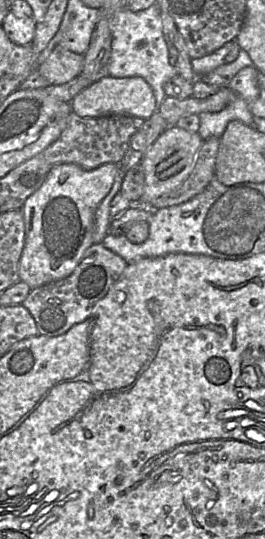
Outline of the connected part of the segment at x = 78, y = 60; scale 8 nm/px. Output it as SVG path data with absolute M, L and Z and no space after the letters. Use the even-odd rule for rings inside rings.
M57 45L37 67L37 71L49 85L62 85L81 74L83 62L84 55L73 53Z

